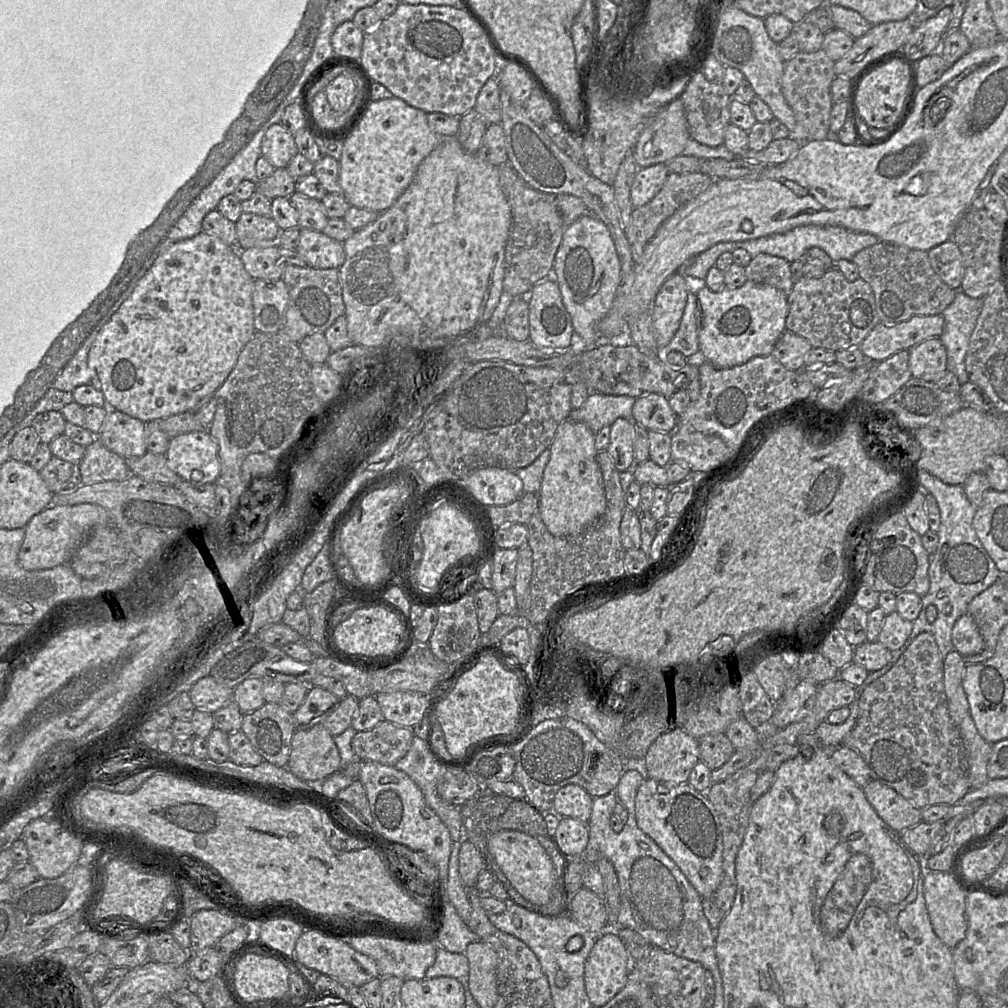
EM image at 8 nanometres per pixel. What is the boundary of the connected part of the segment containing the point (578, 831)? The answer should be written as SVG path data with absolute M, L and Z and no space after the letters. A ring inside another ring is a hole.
M563 817L554 837L566 854L574 857L582 856L589 841L588 825L574 818Z

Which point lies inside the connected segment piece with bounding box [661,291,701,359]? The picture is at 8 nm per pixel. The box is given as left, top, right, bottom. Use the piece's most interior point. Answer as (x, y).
(685, 340)

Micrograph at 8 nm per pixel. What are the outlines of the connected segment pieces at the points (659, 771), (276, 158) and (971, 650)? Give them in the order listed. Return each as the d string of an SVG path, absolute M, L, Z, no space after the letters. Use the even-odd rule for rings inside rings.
M679 727L661 734L649 747L641 769L657 781L685 783L700 761L698 741Z
M277 122L265 131L261 142L261 152L275 168L287 168L292 158L298 153L298 149L294 135Z
M968 613L962 615L955 622L951 637L954 650L963 657L978 654L983 648L983 638Z

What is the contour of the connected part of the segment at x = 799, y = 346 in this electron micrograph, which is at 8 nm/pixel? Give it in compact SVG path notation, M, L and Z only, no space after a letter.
M785 330L777 340L771 355L787 369L801 371L805 366L805 355L811 348L808 340Z

